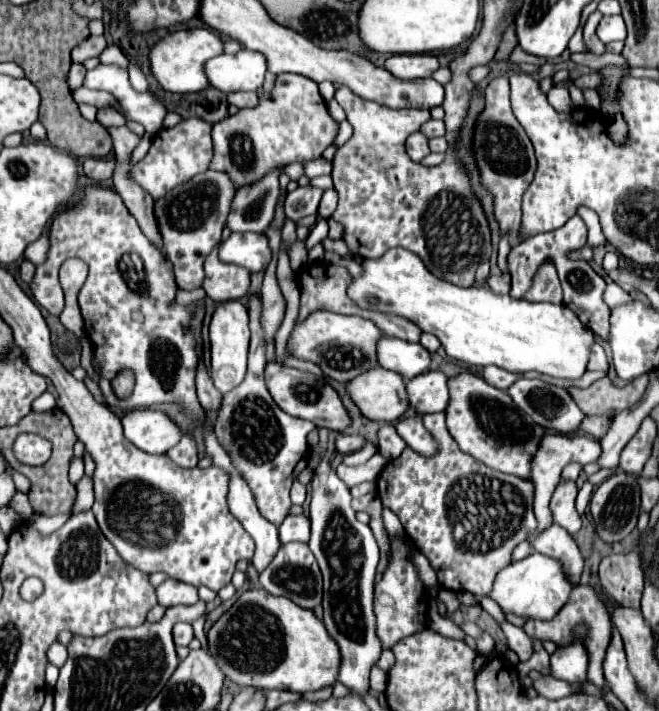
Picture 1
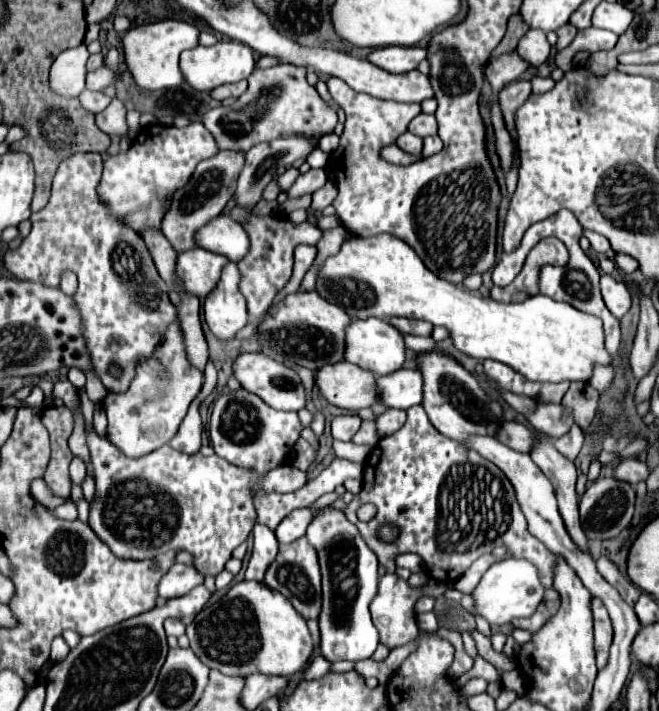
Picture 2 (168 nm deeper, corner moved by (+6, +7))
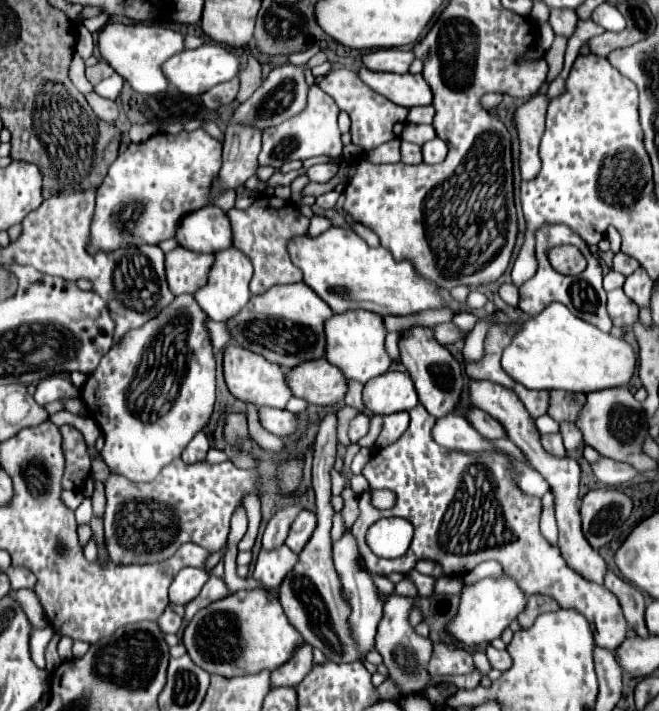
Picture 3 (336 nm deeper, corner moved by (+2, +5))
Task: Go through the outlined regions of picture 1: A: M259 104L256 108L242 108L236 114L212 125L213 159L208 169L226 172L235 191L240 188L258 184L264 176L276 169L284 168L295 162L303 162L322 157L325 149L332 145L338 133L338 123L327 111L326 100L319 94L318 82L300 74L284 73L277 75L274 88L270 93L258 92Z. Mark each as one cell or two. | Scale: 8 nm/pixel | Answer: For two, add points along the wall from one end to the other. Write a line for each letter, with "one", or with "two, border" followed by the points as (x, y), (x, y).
A: one

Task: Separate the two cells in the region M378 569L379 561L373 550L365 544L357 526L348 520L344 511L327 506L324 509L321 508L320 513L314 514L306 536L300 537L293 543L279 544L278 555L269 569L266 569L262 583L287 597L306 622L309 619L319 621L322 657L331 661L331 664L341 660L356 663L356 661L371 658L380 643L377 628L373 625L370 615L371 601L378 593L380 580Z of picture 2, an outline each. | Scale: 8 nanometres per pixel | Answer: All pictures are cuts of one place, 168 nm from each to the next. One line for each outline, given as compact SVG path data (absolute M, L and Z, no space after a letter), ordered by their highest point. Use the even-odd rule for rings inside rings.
M330 508L320 509L320 513L314 514L306 531L307 540L317 550L320 572L322 575L322 611L319 616L320 629L320 655L326 660L336 661L349 660L356 663L362 659L369 659L375 653L380 638L377 628L373 625L370 615L370 604L377 596L379 584L379 561L365 544L357 526L348 520L344 511Z
M307 536L300 537L293 543L279 544L278 555L269 569L266 569L262 583L287 597L306 622L309 619L319 620L322 611L322 575L317 550L310 545Z

